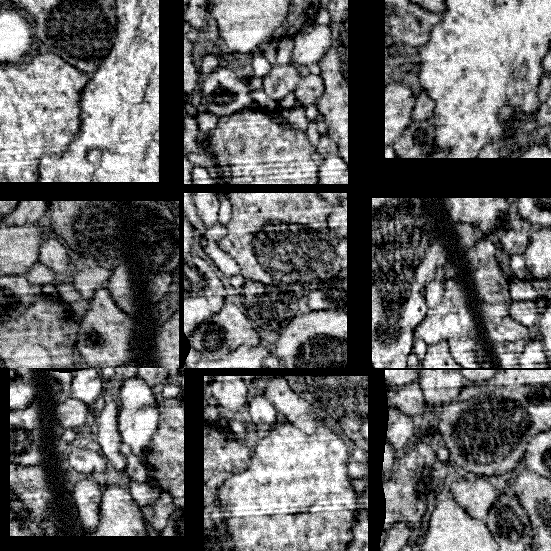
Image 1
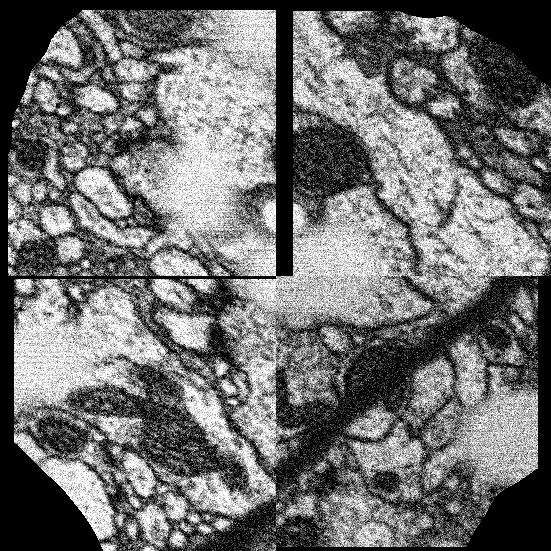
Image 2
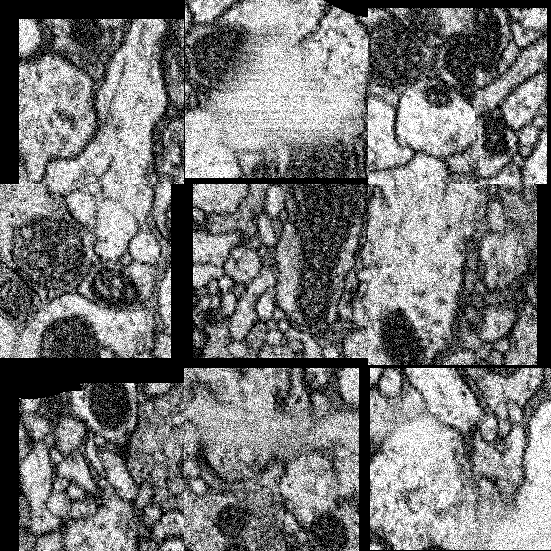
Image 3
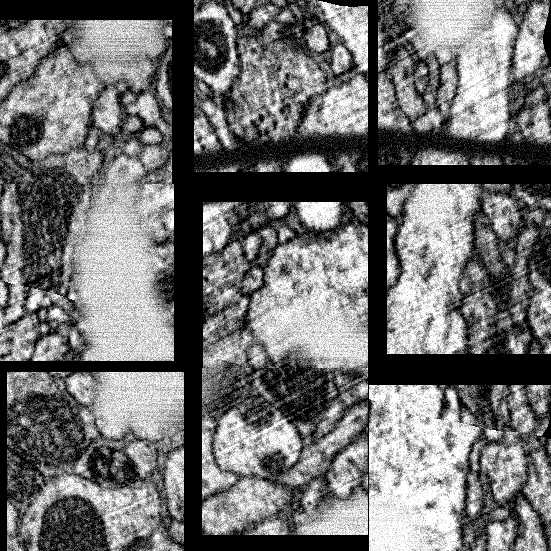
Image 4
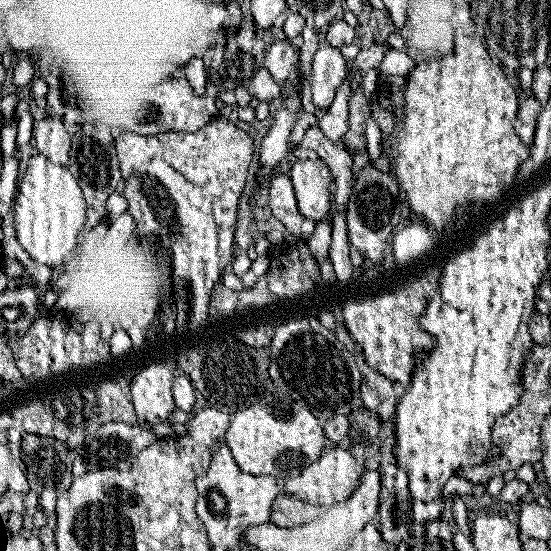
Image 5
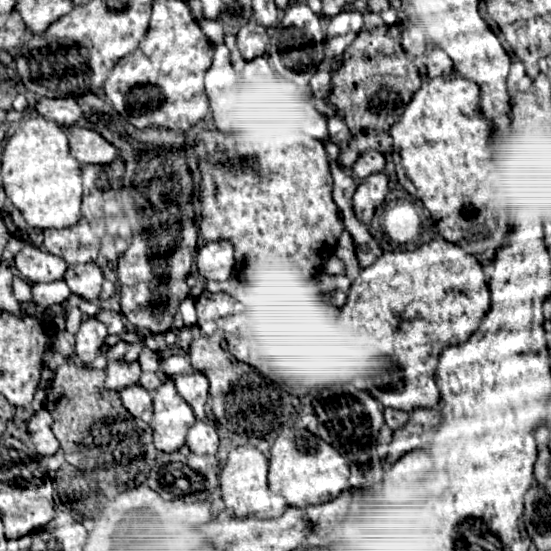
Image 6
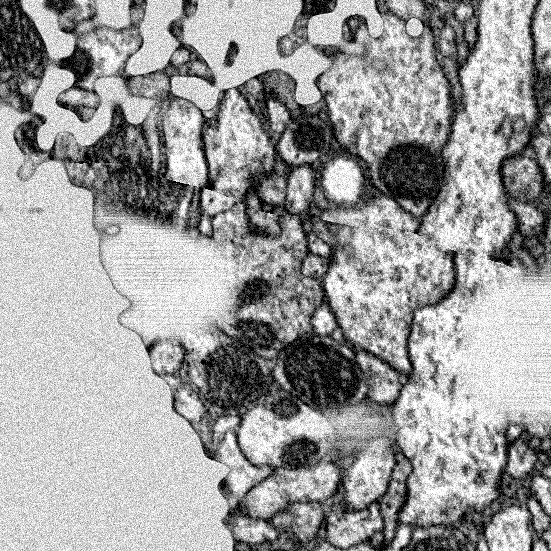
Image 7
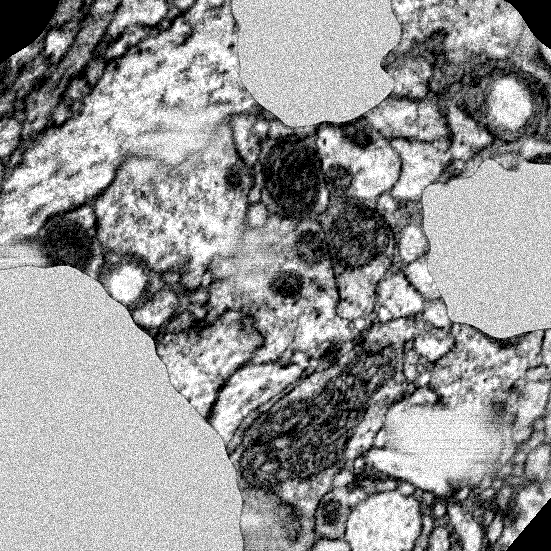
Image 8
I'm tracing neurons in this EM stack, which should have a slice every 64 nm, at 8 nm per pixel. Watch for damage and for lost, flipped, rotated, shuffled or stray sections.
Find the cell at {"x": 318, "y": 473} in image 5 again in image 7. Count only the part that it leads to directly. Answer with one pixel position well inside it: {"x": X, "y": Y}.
{"x": 317, "y": 484}

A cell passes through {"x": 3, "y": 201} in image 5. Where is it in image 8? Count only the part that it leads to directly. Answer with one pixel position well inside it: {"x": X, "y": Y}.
{"x": 439, "y": 540}

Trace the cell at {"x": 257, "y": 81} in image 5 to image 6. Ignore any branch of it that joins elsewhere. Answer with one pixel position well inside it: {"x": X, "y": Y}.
{"x": 252, "y": 40}

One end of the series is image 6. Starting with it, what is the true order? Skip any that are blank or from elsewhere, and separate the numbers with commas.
6, 3, 4, 8, 7, 1, 2, 5

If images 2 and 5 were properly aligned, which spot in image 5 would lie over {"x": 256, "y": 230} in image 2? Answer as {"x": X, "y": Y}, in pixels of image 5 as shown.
{"x": 388, "y": 239}

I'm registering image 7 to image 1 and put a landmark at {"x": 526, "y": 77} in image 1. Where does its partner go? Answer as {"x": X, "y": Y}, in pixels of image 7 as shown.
{"x": 489, "y": 434}

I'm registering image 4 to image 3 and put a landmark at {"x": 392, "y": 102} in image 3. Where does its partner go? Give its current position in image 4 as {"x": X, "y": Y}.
{"x": 212, "y": 427}

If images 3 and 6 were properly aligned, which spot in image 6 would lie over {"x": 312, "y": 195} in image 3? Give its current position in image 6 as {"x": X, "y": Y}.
{"x": 149, "y": 204}

